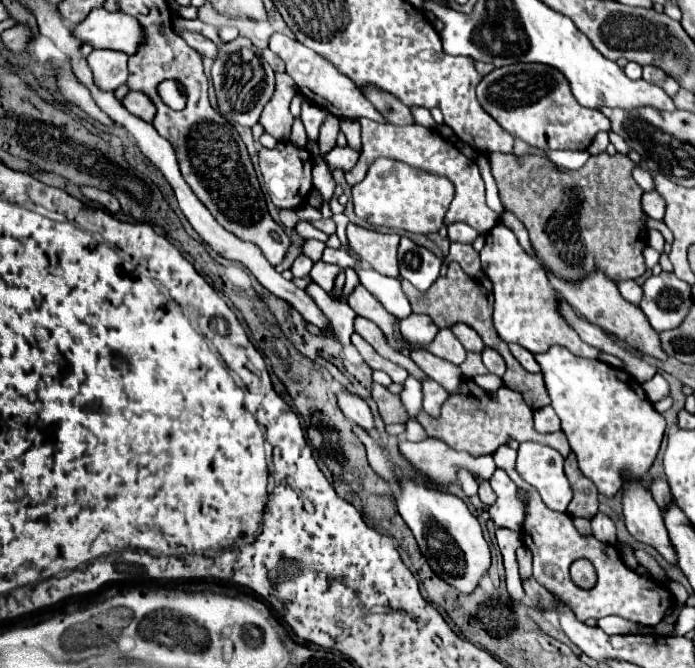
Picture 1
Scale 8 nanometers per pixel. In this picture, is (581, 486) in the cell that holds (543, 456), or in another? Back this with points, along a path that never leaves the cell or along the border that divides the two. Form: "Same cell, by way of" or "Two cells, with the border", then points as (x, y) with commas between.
Two cells, with the border (564, 458), (564, 472), (567, 476), (567, 479), (569, 480), (573, 492), (573, 498), (571, 499), (571, 502), (569, 503), (566, 512)

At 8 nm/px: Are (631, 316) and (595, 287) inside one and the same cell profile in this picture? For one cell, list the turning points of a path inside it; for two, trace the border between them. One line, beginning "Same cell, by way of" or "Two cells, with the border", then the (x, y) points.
Same cell, by way of (610, 303)

